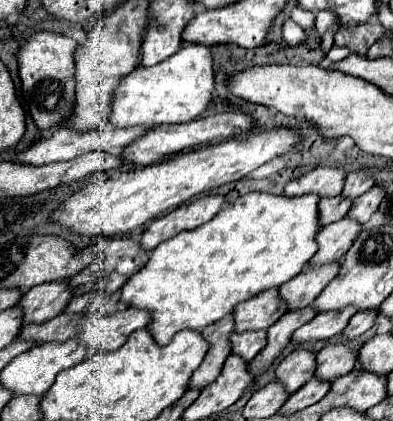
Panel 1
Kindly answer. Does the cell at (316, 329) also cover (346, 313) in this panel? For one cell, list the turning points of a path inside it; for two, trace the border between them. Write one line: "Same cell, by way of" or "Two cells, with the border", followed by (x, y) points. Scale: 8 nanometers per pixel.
Same cell, by way of (331, 322)

